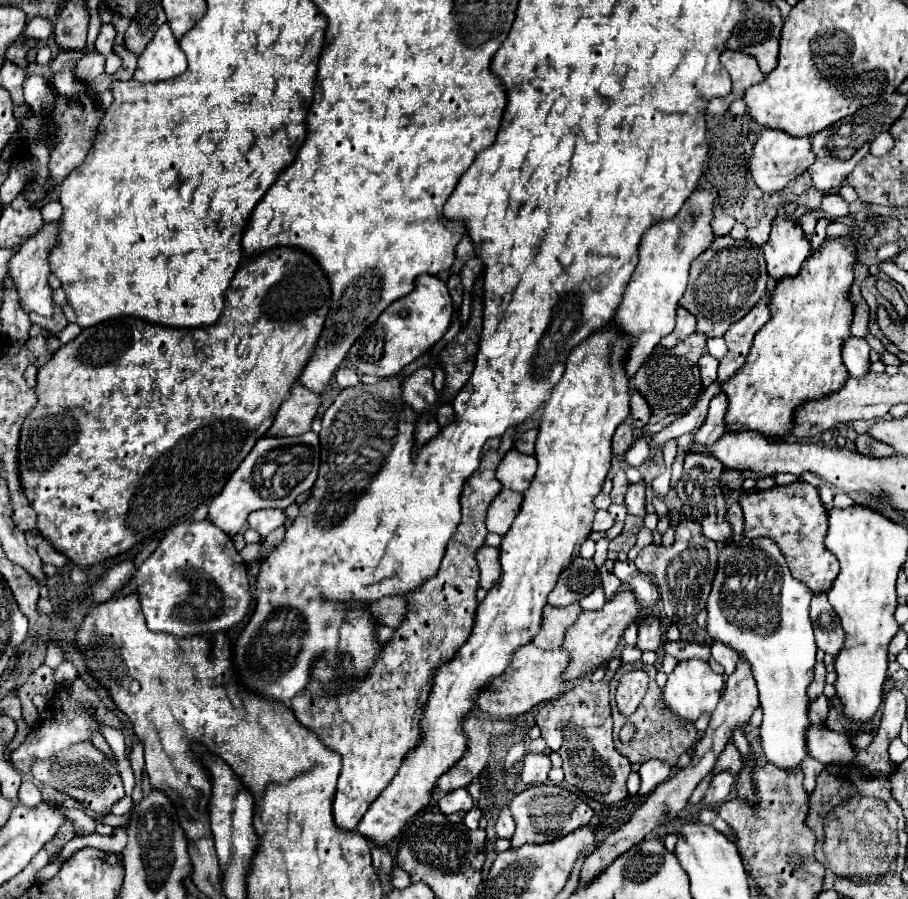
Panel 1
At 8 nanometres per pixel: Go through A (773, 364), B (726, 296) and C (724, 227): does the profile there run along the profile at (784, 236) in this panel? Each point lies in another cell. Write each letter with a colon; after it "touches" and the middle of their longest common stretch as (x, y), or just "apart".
A: touches (798, 273)
B: touches (765, 263)
C: apart

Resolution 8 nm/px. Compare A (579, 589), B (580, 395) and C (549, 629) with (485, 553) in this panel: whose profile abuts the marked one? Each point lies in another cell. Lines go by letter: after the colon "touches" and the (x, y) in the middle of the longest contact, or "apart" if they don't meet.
A: apart
B: touches (500, 570)
C: apart

